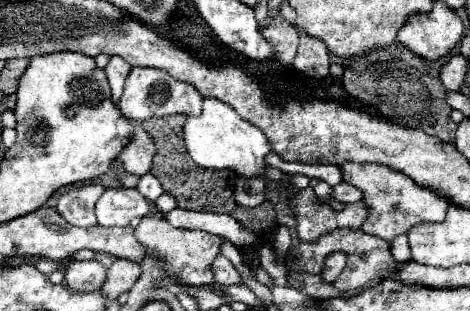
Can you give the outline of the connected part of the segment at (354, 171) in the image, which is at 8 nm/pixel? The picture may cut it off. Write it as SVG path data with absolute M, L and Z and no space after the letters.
M350 163L340 165L342 179L362 191L362 201L368 207L368 217L362 223L362 231L368 235L392 241L396 235L408 233L408 229L422 221L444 221L448 201L438 193L420 187L408 175L380 163Z

